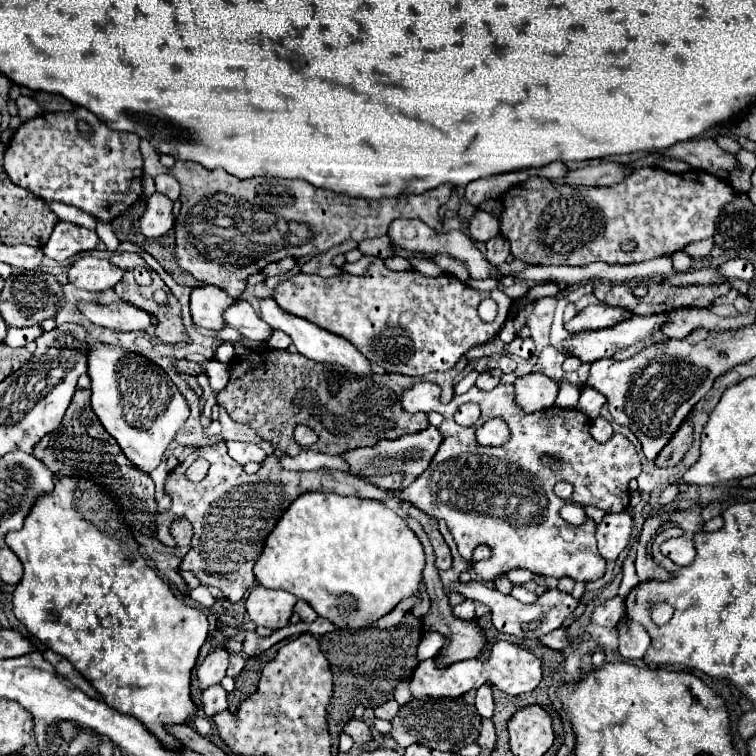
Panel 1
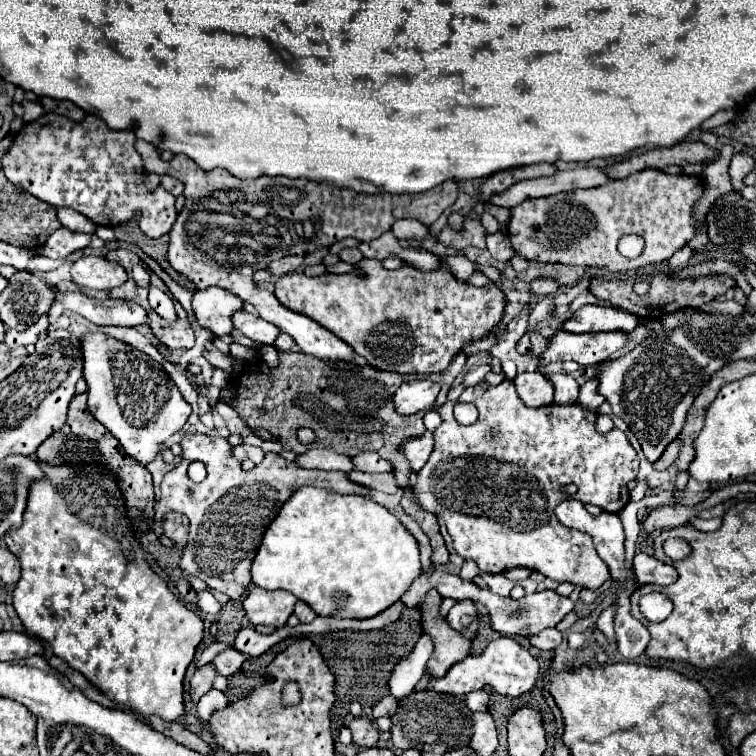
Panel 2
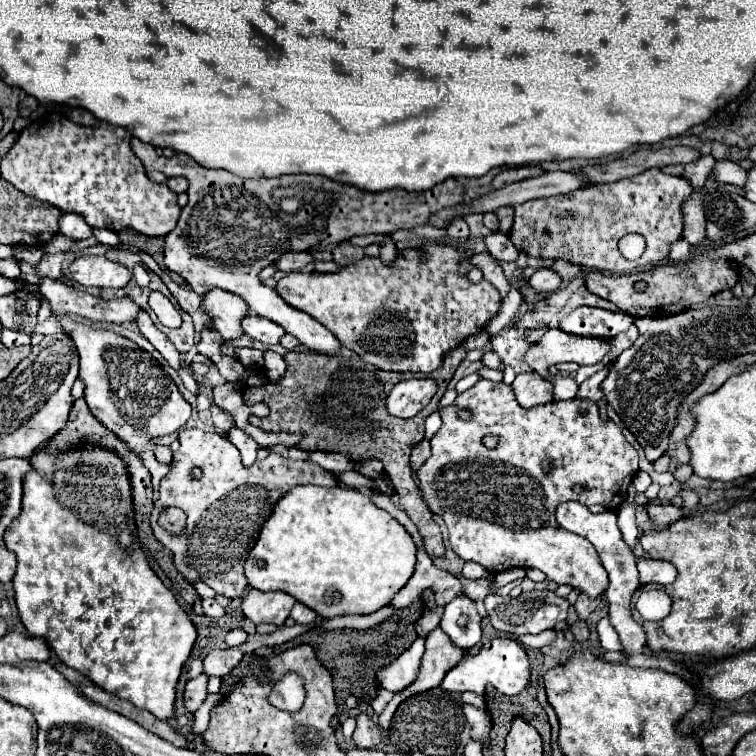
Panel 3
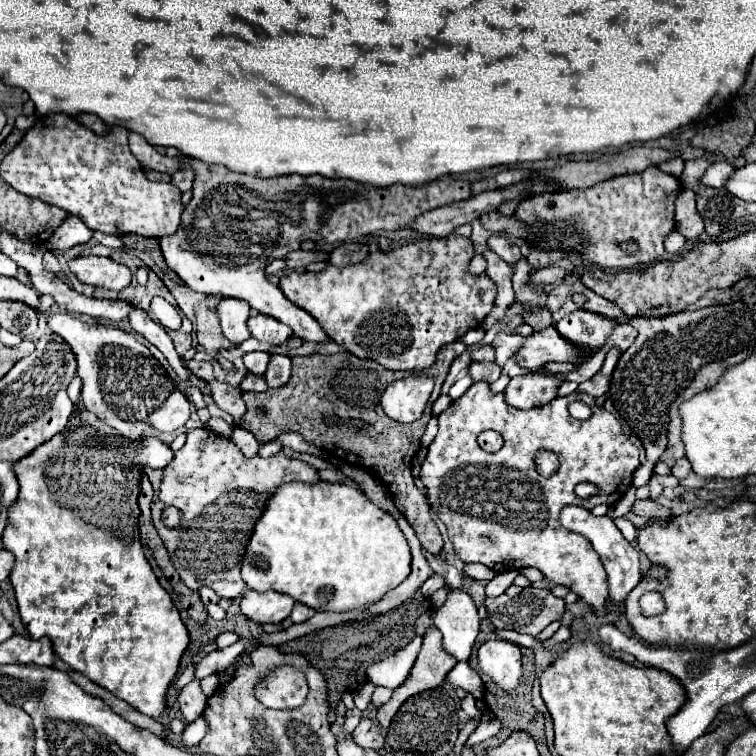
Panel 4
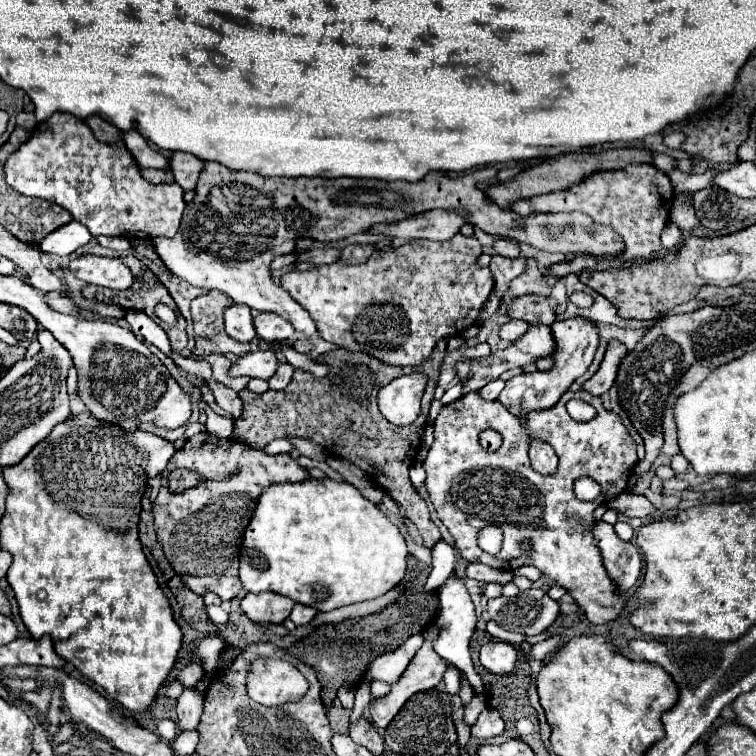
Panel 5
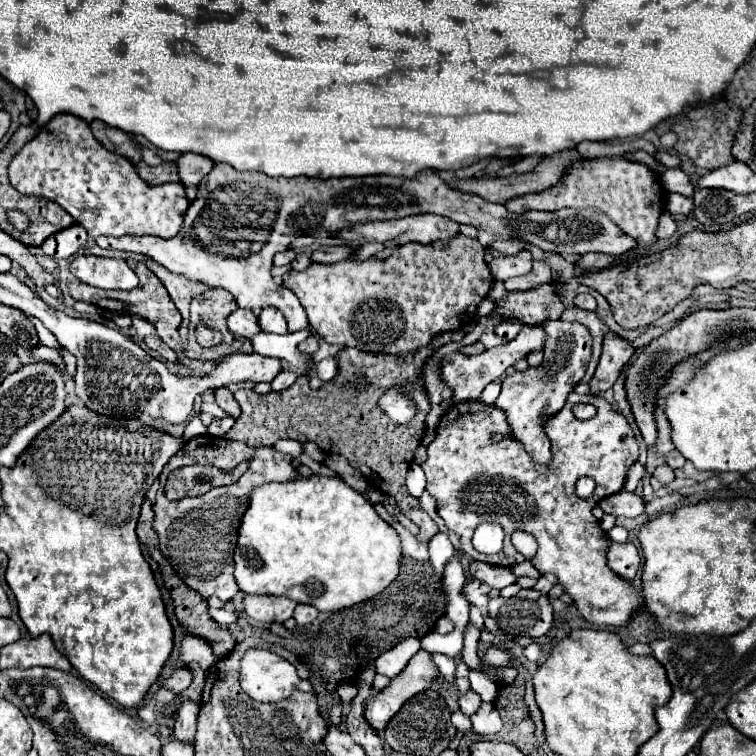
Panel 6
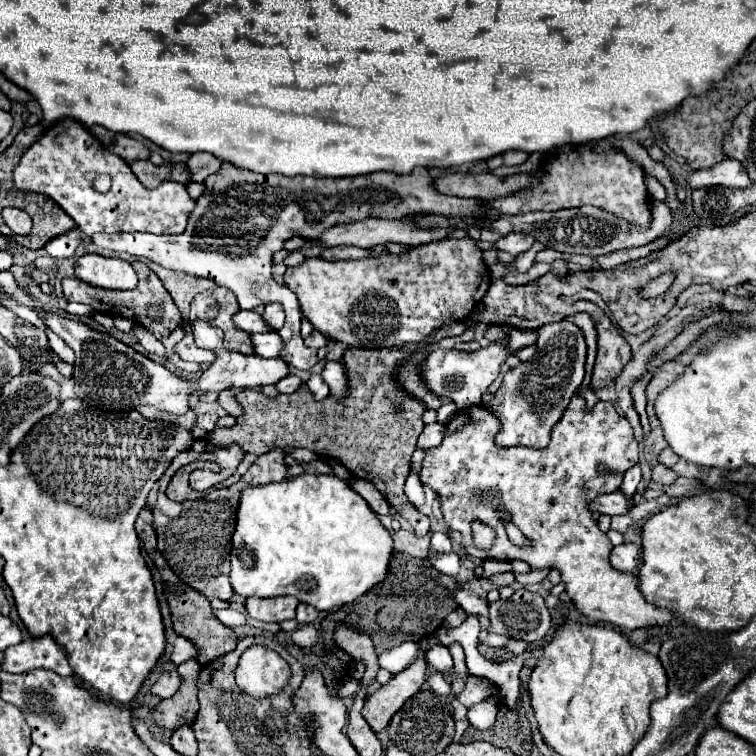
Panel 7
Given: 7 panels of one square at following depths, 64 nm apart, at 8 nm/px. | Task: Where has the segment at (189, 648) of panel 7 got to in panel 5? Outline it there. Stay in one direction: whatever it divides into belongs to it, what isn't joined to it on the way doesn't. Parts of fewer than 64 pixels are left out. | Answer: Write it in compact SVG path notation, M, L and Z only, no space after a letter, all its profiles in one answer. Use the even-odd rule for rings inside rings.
M208 636L208 638L198 640L198 642L194 644L194 654L200 656L200 658L208 664L208 670L214 670L214 668L218 666L216 656L218 656L218 652L220 652L226 644L228 644L228 642L226 642L222 636Z

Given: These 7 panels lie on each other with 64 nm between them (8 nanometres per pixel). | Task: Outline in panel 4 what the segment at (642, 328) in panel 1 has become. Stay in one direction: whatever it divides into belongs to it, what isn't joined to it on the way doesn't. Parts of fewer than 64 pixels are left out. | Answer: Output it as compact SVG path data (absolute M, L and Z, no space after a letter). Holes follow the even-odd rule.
M554 326L544 328L540 332L534 332L524 346L516 352L516 360L520 366L538 372L542 370L548 362L574 362L582 364L592 358L590 352L586 352L578 344L570 344L564 336L556 332Z

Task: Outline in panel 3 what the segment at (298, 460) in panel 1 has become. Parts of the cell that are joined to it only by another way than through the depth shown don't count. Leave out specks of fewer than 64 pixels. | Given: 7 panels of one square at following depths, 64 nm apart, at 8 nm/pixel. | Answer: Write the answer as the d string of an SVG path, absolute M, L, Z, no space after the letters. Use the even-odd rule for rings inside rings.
M314 450L314 452L310 452L306 462L314 462L314 464L322 466L328 472L346 472L346 470L354 468L354 462L350 458L346 458L344 454L336 454L336 452Z

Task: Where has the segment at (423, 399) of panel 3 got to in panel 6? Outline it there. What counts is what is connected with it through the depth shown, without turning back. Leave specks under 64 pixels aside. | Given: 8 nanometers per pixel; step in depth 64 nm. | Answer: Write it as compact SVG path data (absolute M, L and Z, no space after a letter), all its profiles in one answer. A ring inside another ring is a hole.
M394 386L380 396L380 408L394 424L406 424L416 414L414 402L408 397L406 388Z

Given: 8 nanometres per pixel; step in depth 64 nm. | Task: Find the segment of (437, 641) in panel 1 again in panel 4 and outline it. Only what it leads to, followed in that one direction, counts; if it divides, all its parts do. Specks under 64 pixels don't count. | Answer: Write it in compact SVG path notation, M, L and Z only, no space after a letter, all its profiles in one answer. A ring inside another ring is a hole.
M416 636L414 642L408 644L408 648L372 664L368 668L368 680L376 686L386 686L390 690L402 686L402 682L410 676L410 670L420 654L420 646L422 646L422 636Z

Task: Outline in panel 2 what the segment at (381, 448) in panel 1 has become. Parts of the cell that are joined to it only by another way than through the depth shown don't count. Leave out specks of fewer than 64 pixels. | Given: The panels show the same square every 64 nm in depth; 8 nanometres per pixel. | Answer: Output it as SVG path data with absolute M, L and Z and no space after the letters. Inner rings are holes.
M426 430L424 436L408 438L404 444L400 444L400 454L406 456L406 460L412 466L412 472L422 470L422 466L430 458L432 450L434 450L434 434L430 430ZM360 452L358 456L352 458L352 464L354 464L354 470L360 470L360 472L392 472L394 466L384 460L378 452Z

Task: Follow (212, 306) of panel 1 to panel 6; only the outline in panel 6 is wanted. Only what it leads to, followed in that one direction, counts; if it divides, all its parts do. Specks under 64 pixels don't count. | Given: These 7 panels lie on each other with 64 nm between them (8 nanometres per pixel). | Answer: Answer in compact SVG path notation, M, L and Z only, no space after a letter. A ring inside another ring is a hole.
M238 308L234 310L228 318L228 330L234 334L234 336L242 336L242 338L254 338L258 332L260 332L260 326L256 324L256 316L252 310L248 308Z

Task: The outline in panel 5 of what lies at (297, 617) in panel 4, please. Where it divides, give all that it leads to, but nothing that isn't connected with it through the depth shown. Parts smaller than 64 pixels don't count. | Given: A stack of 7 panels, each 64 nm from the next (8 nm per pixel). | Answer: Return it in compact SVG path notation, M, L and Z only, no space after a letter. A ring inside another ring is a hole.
M296 604L292 614L290 614L290 620L296 624L296 626L306 626L316 614L316 608L312 606L304 606L304 604Z

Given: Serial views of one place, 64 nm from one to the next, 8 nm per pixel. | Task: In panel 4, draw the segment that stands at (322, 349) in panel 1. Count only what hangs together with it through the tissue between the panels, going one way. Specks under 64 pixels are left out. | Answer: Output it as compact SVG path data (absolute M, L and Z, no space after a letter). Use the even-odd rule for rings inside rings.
M130 132L130 152L144 170L150 168L174 174L176 170L190 166L194 172L192 200L182 212L176 234L160 238L168 268L194 292L246 300L252 310L284 322L292 328L294 336L316 344L330 342L324 328L306 310L284 298L278 286L272 286L264 278L264 268L272 260L298 250L306 240L342 244L380 230L404 230L428 210L470 198L470 184L454 176L442 176L424 188L408 188L402 184L394 184L392 188L372 188L354 184L352 180L330 180L318 174L290 174L276 178L244 176L230 172L224 166L204 166L204 162L196 158L168 158L158 154L154 146L134 132ZM292 206L300 210L298 220L290 218L286 212Z

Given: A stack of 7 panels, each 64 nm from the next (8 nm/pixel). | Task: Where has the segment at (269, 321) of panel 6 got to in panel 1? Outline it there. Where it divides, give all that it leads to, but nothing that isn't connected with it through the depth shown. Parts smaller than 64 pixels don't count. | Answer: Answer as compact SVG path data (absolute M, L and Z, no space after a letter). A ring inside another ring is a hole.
M236 298L236 302L230 308L226 308L222 316L224 316L224 324L236 328L242 336L256 342L264 342L272 332L272 328L264 324L264 320L244 298Z

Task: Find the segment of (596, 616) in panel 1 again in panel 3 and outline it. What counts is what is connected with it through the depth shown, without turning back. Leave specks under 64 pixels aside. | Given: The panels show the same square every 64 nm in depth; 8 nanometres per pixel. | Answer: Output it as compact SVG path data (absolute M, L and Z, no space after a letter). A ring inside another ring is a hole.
M604 616L598 626L596 626L596 632L598 632L598 638L600 638L600 644L604 650L620 650L620 640L618 640L618 634L616 630L612 628L610 624L609 616Z

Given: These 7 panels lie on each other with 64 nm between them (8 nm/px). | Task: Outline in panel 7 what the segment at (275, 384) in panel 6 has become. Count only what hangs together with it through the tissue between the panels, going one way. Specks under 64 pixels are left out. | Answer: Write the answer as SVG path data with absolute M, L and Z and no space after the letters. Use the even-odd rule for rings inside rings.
M288 374L288 376L284 376L282 380L280 380L280 384L276 384L276 388L280 390L280 392L294 392L296 388L298 388L298 384L300 384L302 380L298 378L298 376L294 376L294 374Z

